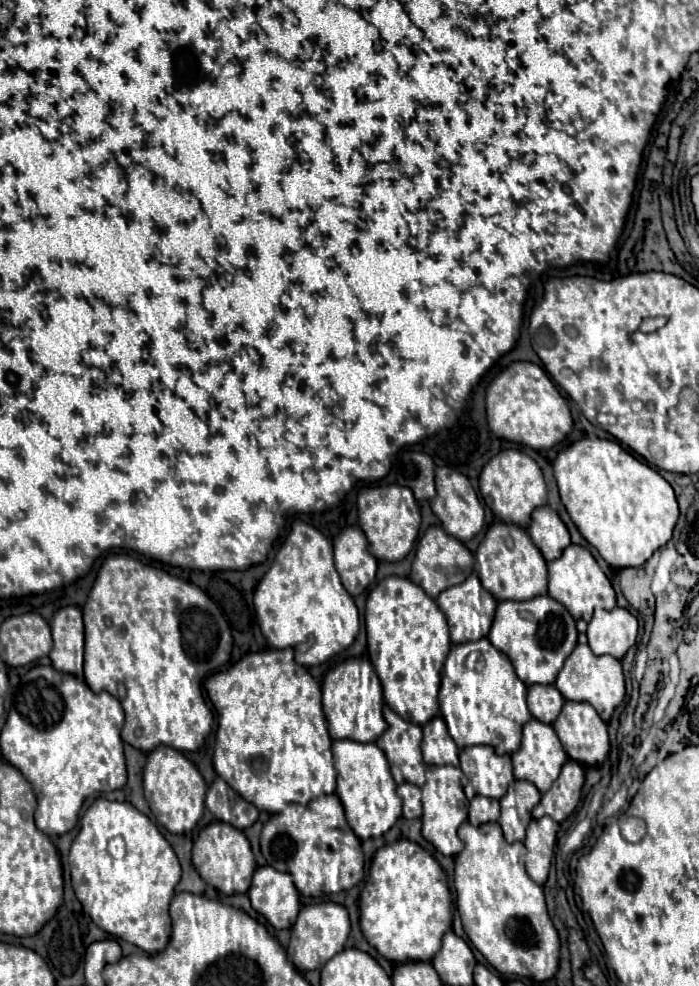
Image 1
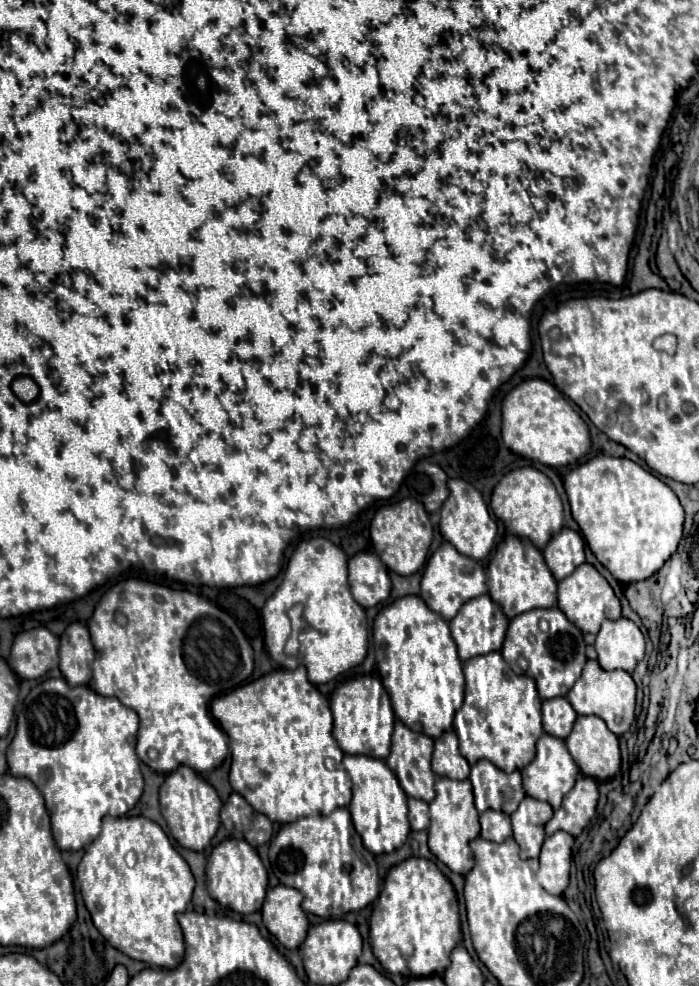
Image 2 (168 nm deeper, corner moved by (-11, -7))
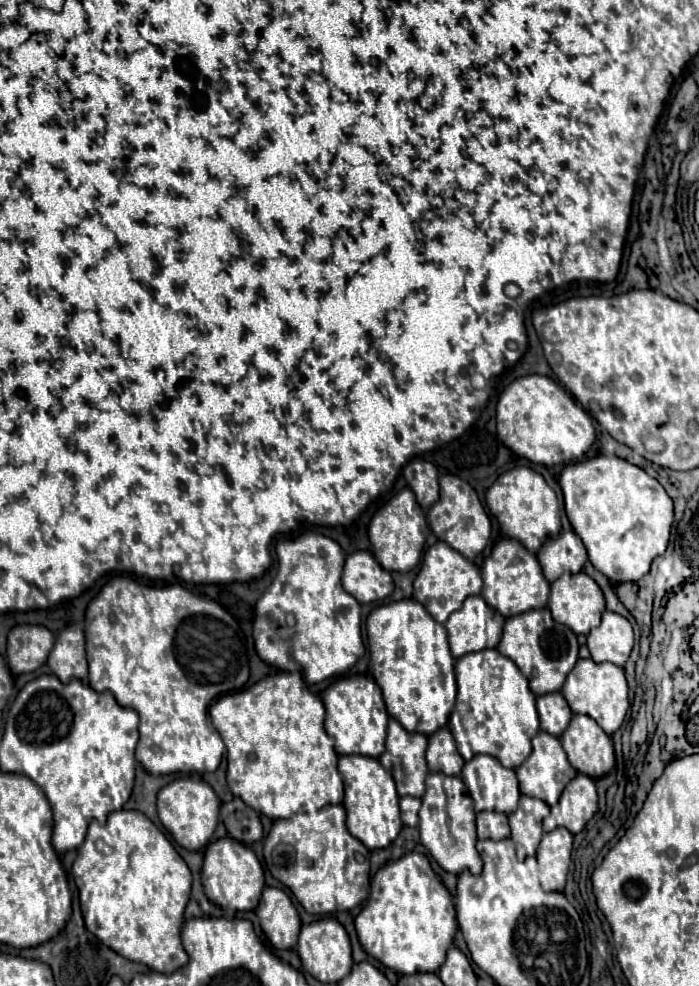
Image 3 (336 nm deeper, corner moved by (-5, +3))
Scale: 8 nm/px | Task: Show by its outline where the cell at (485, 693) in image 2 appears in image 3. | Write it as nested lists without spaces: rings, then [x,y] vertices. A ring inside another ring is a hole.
[[[482,650],[474,654],[466,654],[456,660],[456,686],[458,686],[458,696],[456,696],[456,706],[454,712],[450,714],[448,728],[454,734],[458,752],[462,754],[464,760],[470,760],[474,754],[488,754],[500,760],[502,766],[514,770],[518,768],[528,756],[530,756],[530,738],[538,734],[540,722],[536,714],[536,696],[530,692],[526,676],[510,662],[510,658],[502,656],[498,650]]]

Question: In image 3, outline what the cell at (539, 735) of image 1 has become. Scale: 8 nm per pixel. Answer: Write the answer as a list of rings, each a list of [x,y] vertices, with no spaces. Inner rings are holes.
[[[538,732],[532,738],[532,754],[528,756],[528,760],[518,766],[516,776],[520,782],[520,792],[538,800],[544,800],[548,806],[554,806],[562,794],[562,790],[566,788],[566,784],[576,776],[578,772],[570,766],[566,752],[562,750],[562,744],[556,736],[546,734],[546,732]]]

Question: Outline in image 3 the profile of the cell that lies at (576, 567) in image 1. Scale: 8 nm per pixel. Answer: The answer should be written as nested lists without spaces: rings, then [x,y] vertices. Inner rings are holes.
[[[584,572],[580,574],[562,574],[552,586],[550,586],[550,602],[548,608],[552,612],[554,618],[558,618],[558,622],[562,622],[564,626],[570,626],[570,630],[574,630],[574,634],[588,634],[594,626],[598,626],[600,616],[604,612],[604,596],[600,586]]]

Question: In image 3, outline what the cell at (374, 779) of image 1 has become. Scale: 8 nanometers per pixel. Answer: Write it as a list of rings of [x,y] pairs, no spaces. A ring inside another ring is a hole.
[[[350,754],[340,756],[338,760],[338,772],[344,776],[344,802],[346,808],[346,826],[354,838],[358,838],[368,850],[386,848],[400,832],[402,820],[400,820],[400,806],[398,806],[398,794],[394,780],[390,778],[390,772],[370,756]]]

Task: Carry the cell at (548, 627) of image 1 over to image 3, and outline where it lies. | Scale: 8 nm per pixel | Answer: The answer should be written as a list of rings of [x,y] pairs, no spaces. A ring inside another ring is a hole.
[[[540,608],[540,610],[528,610],[524,614],[506,620],[498,652],[506,654],[506,658],[510,658],[528,678],[530,690],[536,696],[542,696],[562,688],[568,672],[574,668],[578,660],[578,642],[576,634],[568,626],[554,622],[548,608]]]

